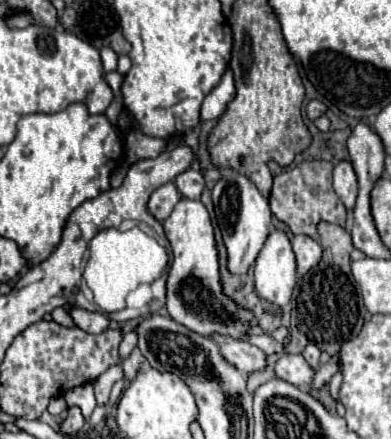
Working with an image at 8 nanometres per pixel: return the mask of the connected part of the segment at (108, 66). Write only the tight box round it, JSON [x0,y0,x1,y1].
[100,47,118,72]

